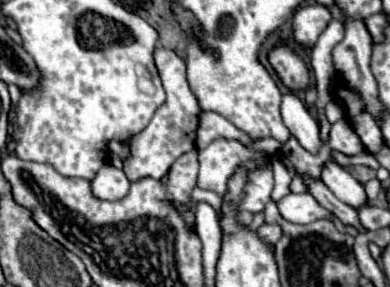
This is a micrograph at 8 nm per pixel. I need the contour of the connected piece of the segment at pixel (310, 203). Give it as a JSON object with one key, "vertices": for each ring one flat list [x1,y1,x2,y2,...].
{"vertices":[[291,193,287,197,283,197,279,203,279,213,283,215,283,219,291,221,291,223,313,223,317,219,329,219,333,221,341,231,353,233,347,225,343,225,337,217,333,217,327,209,323,209,315,197,311,197,311,193]]}

